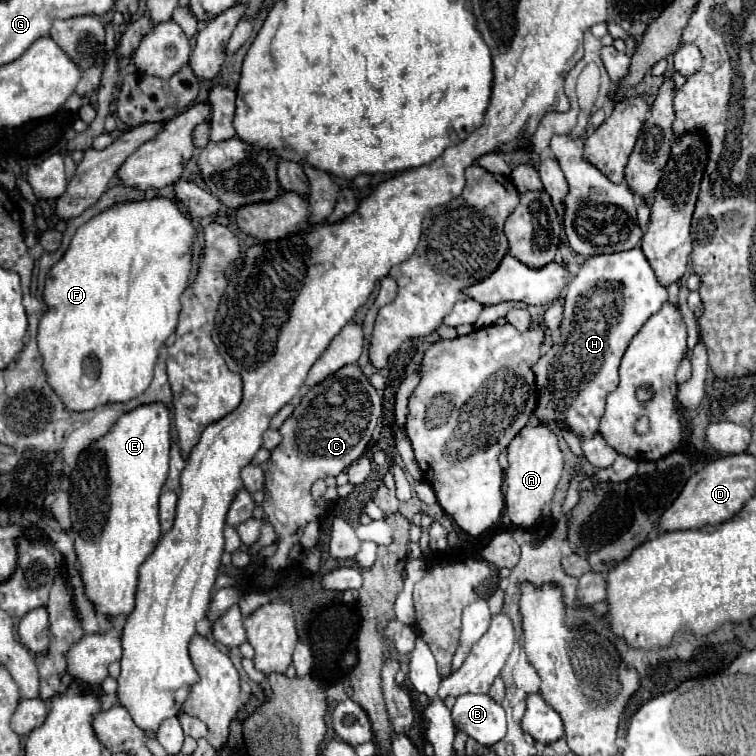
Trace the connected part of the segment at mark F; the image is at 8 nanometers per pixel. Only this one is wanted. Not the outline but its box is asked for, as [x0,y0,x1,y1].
[37,198,193,412]

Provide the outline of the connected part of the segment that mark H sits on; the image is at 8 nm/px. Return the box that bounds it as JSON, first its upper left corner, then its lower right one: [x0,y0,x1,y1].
[533,248,667,438]

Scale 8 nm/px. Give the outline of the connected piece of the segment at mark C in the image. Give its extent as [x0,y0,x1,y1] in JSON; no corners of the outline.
[263,364,379,570]

